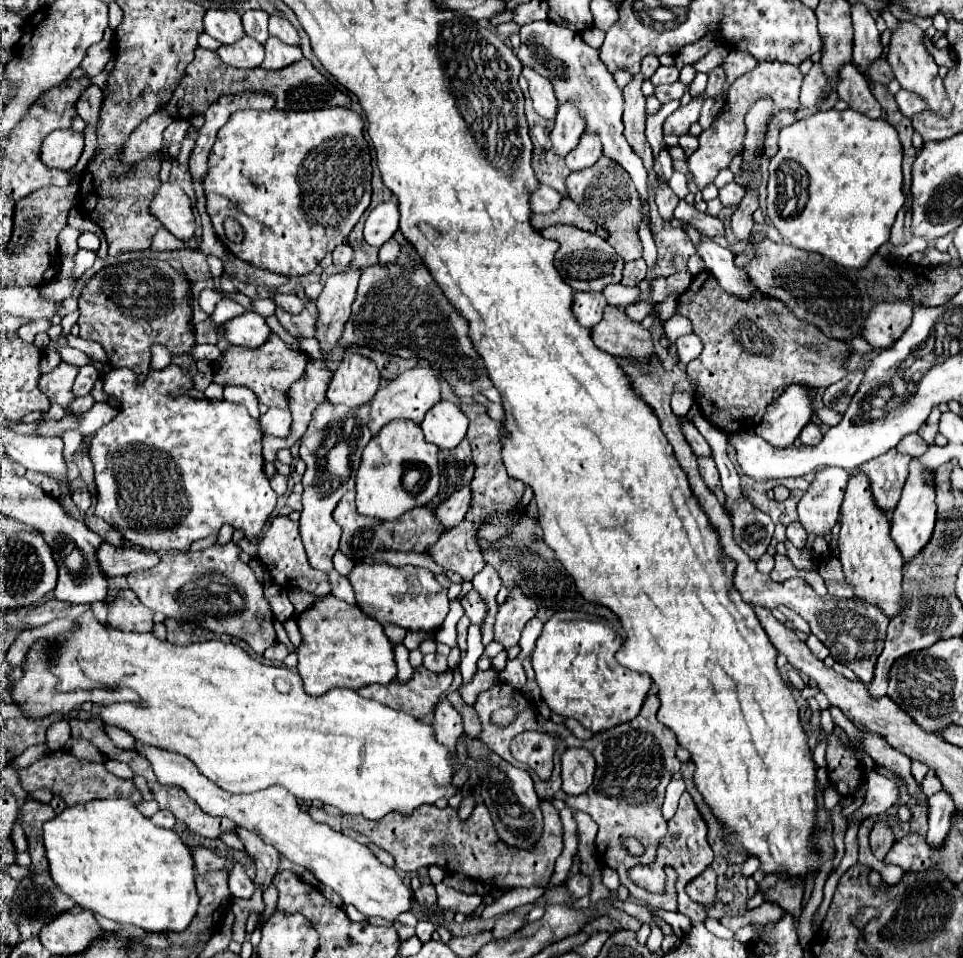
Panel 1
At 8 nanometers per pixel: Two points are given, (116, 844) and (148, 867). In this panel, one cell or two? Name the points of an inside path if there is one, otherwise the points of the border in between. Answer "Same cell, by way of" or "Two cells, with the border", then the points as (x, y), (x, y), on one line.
Same cell, by way of (132, 861)

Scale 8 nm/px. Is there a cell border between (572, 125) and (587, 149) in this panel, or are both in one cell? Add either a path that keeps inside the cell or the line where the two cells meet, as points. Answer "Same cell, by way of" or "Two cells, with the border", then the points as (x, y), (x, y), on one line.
Two cells, with the border (564, 158), (573, 149), (575, 149), (575, 147), (577, 147), (577, 145), (579, 144), (579, 139), (581, 139), (585, 132)

